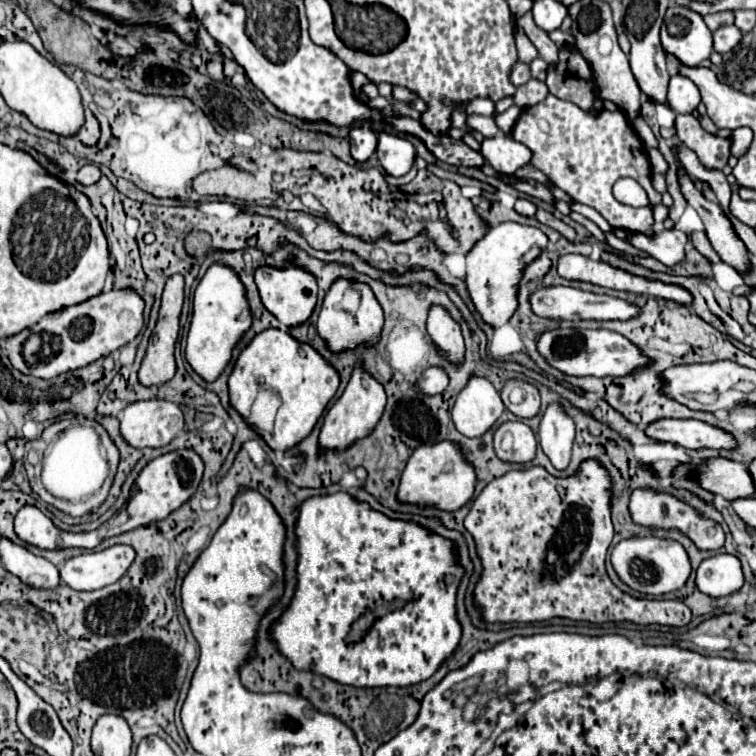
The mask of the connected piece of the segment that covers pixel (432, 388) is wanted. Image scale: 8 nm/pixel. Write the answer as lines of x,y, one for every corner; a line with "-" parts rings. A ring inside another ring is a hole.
428,368
420,376
418,386
420,386
420,390
424,390
424,394
442,394
446,390
448,382
450,382
450,378
444,368

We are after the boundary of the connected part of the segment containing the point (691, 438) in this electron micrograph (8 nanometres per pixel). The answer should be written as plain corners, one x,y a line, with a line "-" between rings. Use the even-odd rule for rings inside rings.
664,418
652,422
646,428
646,434
660,442
672,442
684,448
716,448
716,450
734,450
738,448
736,438
712,424
702,420
672,420

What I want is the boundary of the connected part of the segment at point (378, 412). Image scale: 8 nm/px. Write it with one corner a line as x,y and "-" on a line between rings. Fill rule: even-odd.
356,362
344,394
332,404
332,408
324,416
324,424
320,430
320,446
322,448
348,448
354,440
368,436
374,430
376,422
380,420
384,406
386,406
384,386
370,372
364,370
362,362

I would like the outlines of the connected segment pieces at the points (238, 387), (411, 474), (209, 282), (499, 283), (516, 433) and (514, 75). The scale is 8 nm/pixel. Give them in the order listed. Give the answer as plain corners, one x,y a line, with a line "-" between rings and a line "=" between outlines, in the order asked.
268,328
256,334
252,342
240,352
230,374
230,402
244,418
250,416
250,406
258,390
258,378
264,378
264,386
276,390
282,396
282,406
278,410
274,430
262,436
272,450
288,450
304,440
316,426
340,384
338,370
326,362
320,352
316,352
308,342
298,342
294,336
278,328
=
442,440
436,444
422,444
414,448
412,456
408,458
406,470
402,474
398,498
402,502
410,502
418,506
434,504
442,510
452,512
464,506
472,498
474,486
476,486
476,472
474,472
472,462
468,462
462,446
=
214,262
206,270
204,278
200,280
194,292
192,306
194,306
194,312
192,312
192,324
190,324
188,340
186,340
186,360
206,382
214,382
220,376
220,372
226,368
226,364
230,362
232,348
236,346
238,338
252,324
246,288
238,272
232,266
=
504,222
490,228
466,254
468,292
484,322
498,328
512,318
518,308
518,286
524,276
524,270
542,254
546,244
548,238
542,230
516,222
=
506,420
494,430
494,450
504,462
530,462
536,446
536,434
522,420
=
518,60
518,62
512,66
512,72
510,72
510,80
512,80
512,84
514,84
514,86
522,86
522,84
526,84
530,78
532,78
532,74
530,74
530,66

